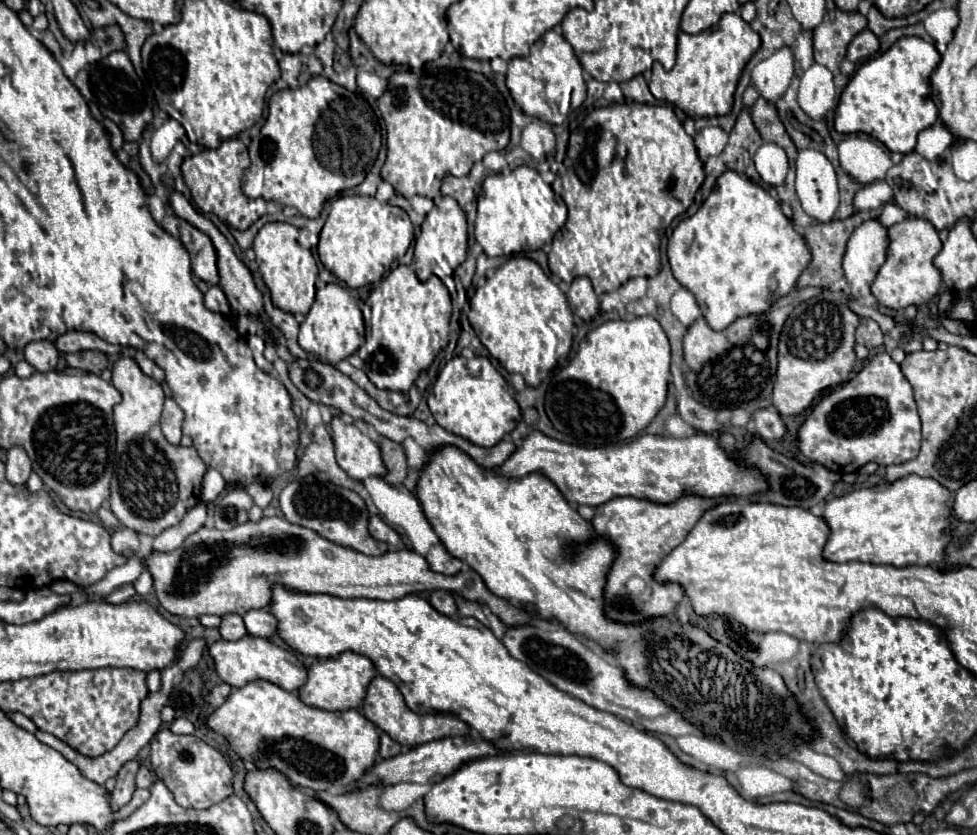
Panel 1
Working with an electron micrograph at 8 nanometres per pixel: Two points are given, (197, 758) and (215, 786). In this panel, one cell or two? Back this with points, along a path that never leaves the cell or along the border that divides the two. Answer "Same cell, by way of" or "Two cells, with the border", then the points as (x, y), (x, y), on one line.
Same cell, by way of (207, 781)

